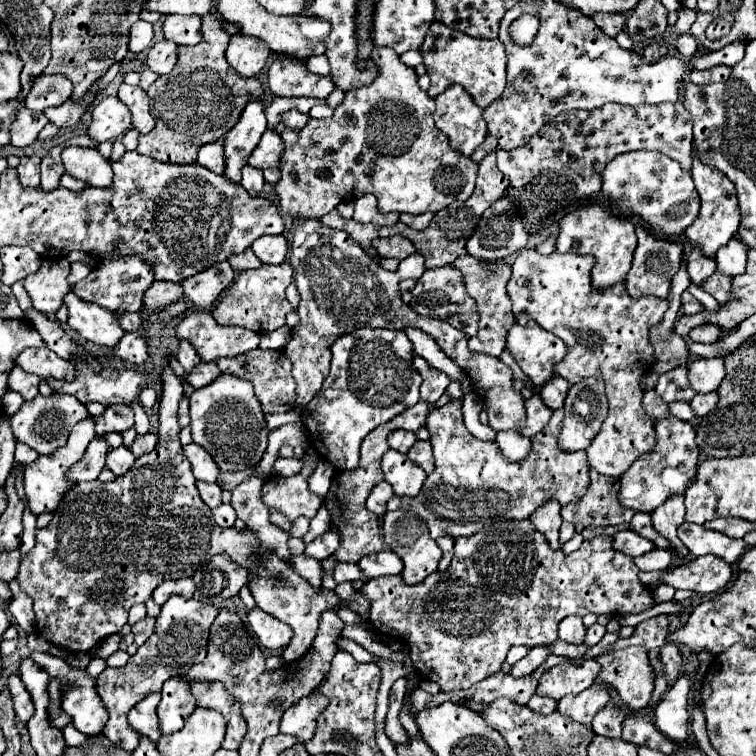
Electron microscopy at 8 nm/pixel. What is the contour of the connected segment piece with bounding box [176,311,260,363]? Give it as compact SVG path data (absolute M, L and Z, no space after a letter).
M190 311L176 327L178 339L194 345L202 361L216 361L218 357L238 357L258 347L260 335L250 329L222 327L212 321L210 311Z

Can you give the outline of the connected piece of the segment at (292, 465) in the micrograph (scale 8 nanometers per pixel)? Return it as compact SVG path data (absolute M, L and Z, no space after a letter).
M278 457L276 465L274 465L274 473L282 475L282 477L296 475L296 473L300 473L300 469L302 469L302 459L282 459L282 457Z

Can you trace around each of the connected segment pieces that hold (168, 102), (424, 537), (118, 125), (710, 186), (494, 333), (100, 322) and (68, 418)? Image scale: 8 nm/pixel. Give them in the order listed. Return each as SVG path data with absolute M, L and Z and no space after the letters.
M214 15L202 19L202 41L196 47L180 47L176 69L168 75L160 75L148 89L152 115L156 117L156 129L148 135L140 135L138 151L162 163L190 165L196 163L198 149L206 143L218 141L240 119L240 113L250 101L264 101L264 95L252 95L252 85L258 81L240 79L240 75L228 65L224 53L230 37L220 29L220 21Z
M388 511L382 517L382 531L384 531L386 549L394 551L404 561L402 577L408 585L416 585L416 583L424 581L430 573L434 573L438 569L442 551L436 545L436 541L430 537L424 521L414 511Z
M106 97L92 109L92 125L88 129L88 135L98 143L114 141L130 127L132 127L130 111L120 103L118 97Z
M692 149L692 177L696 183L696 189L700 193L702 199L702 207L700 213L696 217L696 221L684 231L686 239L690 237L690 245L692 247L702 247L704 255L714 257L716 251L726 245L730 241L730 237L736 235L738 225L740 225L740 209L738 209L738 199L736 199L736 189L734 183L718 169L704 165L698 157L696 157L696 149Z
M470 255L458 257L452 265L456 265L464 273L468 295L476 301L476 305L480 309L480 329L478 329L478 335L468 341L468 347L476 353L486 353L486 355L498 357L504 351L506 333L514 323L512 303L510 303L510 297L506 293L506 283L510 281L510 267L504 265L502 261L494 261L494 263L490 263L490 271L488 271L480 265L478 259L474 259Z
M68 293L64 305L68 307L68 325L78 331L80 337L96 345L116 347L126 333L114 313L108 313L98 305L88 305L86 301L78 301L74 293Z
M52 393L48 397L38 395L22 403L18 413L10 417L10 425L18 441L26 443L40 455L48 455L66 443L68 429L72 429L72 421L78 421L78 415L84 415L84 413L86 413L86 405L76 401L76 397L72 395L62 395L62 393Z

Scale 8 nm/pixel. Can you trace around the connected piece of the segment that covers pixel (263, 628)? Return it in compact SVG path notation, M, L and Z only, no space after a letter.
M258 607L248 613L248 621L250 621L252 631L258 635L260 643L270 651L286 647L292 639L292 629L288 625L284 625L282 621L274 619L272 615L264 613Z

